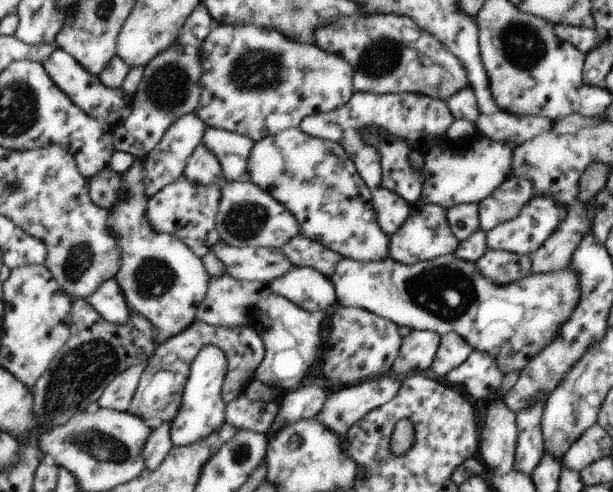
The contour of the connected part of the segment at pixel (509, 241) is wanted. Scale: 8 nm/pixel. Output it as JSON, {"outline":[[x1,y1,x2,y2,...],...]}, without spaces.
{"outline":[[550,195,532,197,530,203,526,203,526,207,522,207,522,211,518,211,518,215,514,219,500,223,498,227,494,227,494,231,486,233,488,249,490,251,508,251,514,255,530,257,530,255,534,255,534,251,538,251,538,247,544,247,546,239,550,239,550,235,554,235,554,231,558,231,558,227,568,217,570,217,570,207,564,203,558,203,558,199,550,199]]}

